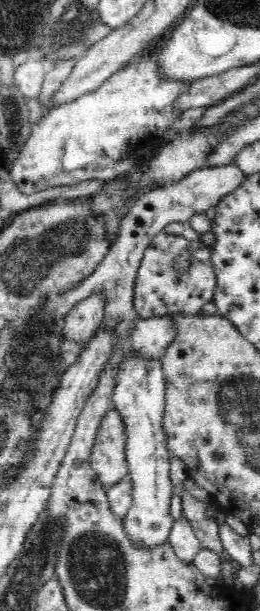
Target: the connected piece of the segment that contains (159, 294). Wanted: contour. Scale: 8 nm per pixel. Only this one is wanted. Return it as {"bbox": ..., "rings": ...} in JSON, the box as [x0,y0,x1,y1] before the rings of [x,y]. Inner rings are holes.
{"bbox":[134,232,217,319],"rings":[[[160,232],[160,234],[157,234],[153,238],[152,244],[143,254],[142,262],[135,280],[134,308],[139,316],[144,319],[176,314],[176,312],[181,312],[182,314],[196,314],[204,304],[213,301],[216,283],[217,278],[215,277],[211,261],[211,247],[200,240],[188,241],[181,235]],[[187,249],[193,255],[191,265],[187,268],[187,271],[178,273],[176,267],[174,267],[174,264],[176,264],[176,256],[180,256],[180,254]]]}

